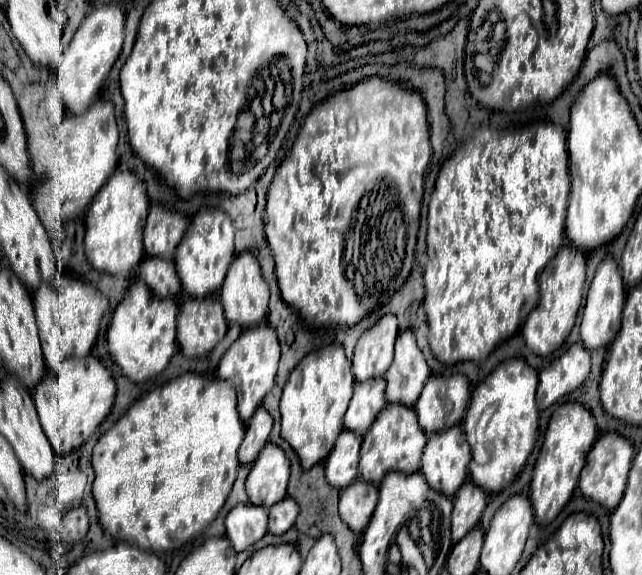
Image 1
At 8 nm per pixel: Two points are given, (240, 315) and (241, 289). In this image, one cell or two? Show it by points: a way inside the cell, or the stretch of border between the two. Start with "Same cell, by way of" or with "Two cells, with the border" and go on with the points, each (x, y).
Same cell, by way of (245, 303)

